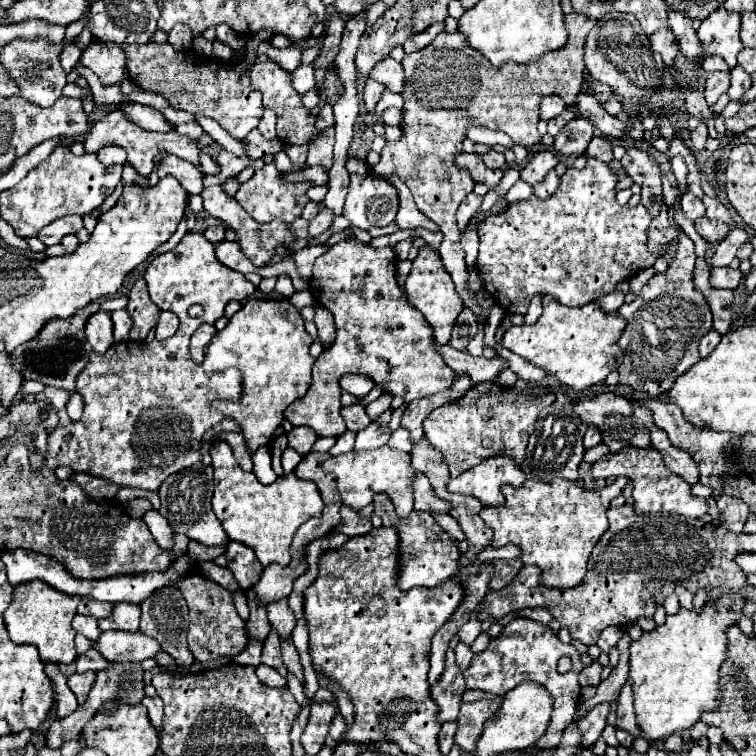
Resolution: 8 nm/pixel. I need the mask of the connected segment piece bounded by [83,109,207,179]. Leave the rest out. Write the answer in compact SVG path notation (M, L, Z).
M115 109L115 111L111 111L109 115L105 115L103 119L99 119L97 123L93 123L91 129L87 131L87 137L83 139L85 153L97 153L99 149L103 149L103 145L117 145L117 147L123 147L123 149L127 151L127 155L129 155L127 161L137 169L137 173L141 173L141 175L145 175L145 177L151 173L153 157L155 157L159 151L167 151L167 153L171 153L171 155L177 155L179 159L185 159L185 161L193 163L193 165L201 171L203 179L207 177L205 171L201 169L201 163L199 163L201 151L199 151L197 141L189 139L187 135L179 135L177 131L167 131L167 133L149 133L149 131L143 131L143 129L139 129L139 125L131 123L131 121L125 117L125 113L123 113L121 109Z

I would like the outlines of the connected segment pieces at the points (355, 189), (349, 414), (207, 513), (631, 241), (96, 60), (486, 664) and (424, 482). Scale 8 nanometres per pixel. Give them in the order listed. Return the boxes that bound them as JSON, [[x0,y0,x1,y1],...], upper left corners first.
[[343,175,397,229],[341,405,371,433],[159,461,227,545],[477,157,669,315],[81,41,127,85],[463,617,585,749],[413,475,453,513]]

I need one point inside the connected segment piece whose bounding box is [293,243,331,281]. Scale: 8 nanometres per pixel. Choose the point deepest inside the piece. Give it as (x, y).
(304, 258)

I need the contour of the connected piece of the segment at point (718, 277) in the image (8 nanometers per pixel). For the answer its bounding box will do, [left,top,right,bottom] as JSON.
[711,267,743,289]

